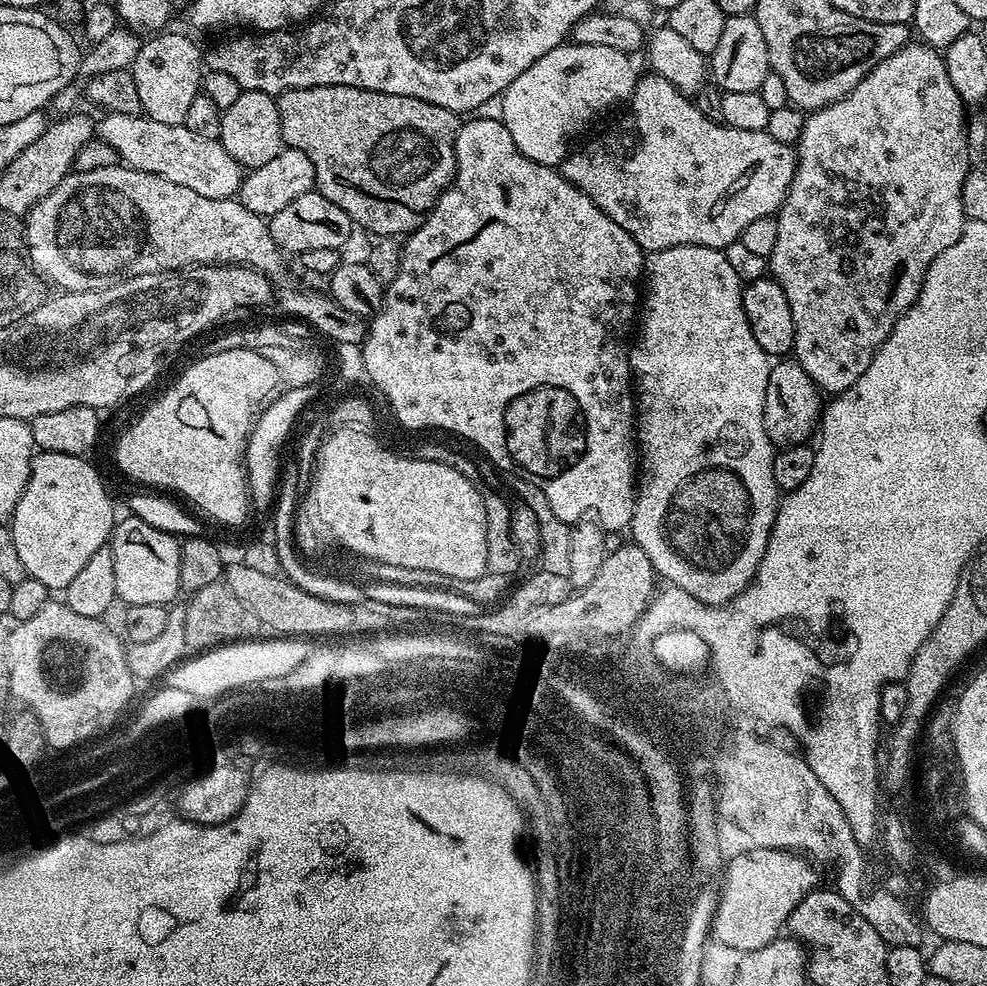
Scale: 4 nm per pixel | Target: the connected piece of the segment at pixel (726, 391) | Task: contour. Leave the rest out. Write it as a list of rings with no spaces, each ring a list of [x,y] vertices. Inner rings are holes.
[[[678,246],[670,250],[662,250],[661,252],[647,253],[644,261],[644,270],[646,273],[646,291],[642,296],[642,319],[638,324],[638,335],[635,337],[634,345],[631,347],[629,353],[629,363],[631,365],[631,373],[634,375],[634,382],[638,391],[638,401],[636,408],[638,415],[634,420],[634,428],[638,433],[638,452],[644,455],[644,468],[642,464],[642,475],[638,480],[638,491],[636,494],[636,509],[632,515],[632,522],[630,525],[631,539],[642,550],[646,550],[646,556],[650,558],[652,565],[656,568],[657,573],[661,577],[664,576],[669,585],[673,588],[681,588],[686,594],[694,595],[698,600],[708,605],[727,605],[729,602],[736,599],[749,584],[756,578],[756,571],[762,562],[762,558],[766,554],[766,546],[770,538],[770,530],[774,526],[774,518],[776,517],[777,507],[782,499],[782,493],[777,488],[774,482],[774,458],[776,452],[774,446],[770,442],[770,438],[766,434],[766,426],[764,425],[764,403],[766,402],[766,382],[768,381],[768,370],[770,367],[770,357],[762,350],[762,346],[758,346],[758,342],[754,342],[754,334],[750,330],[750,322],[744,313],[744,293],[742,291],[742,281],[738,278],[738,274],[734,274],[734,266],[730,266],[730,262],[726,262],[723,251],[715,248],[703,248],[702,246]]]

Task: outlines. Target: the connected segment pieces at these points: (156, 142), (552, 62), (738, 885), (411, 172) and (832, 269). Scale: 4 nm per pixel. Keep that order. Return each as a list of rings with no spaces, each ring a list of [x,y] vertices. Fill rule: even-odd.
[[[110,112],[103,119],[98,124],[99,139],[110,142],[127,167],[170,178],[170,182],[178,182],[178,186],[190,186],[190,190],[194,190],[194,194],[202,194],[202,198],[227,200],[239,193],[245,169],[221,146],[219,140],[202,138],[202,134],[194,134],[194,130],[183,123],[154,122],[143,114],[131,116]]]
[[[565,42],[559,44],[550,54],[542,54],[534,66],[530,66],[502,93],[503,122],[506,130],[510,130],[510,138],[514,138],[514,146],[539,164],[559,166],[564,163],[570,151],[572,136],[576,136],[599,112],[607,110],[611,104],[619,100],[627,101],[636,89],[638,71],[632,65],[633,57],[622,50],[610,50],[610,46],[586,46]]]
[[[760,848],[749,853],[738,853],[729,859],[728,871],[724,873],[723,888],[720,891],[718,904],[710,925],[710,932],[716,935],[717,945],[725,949],[733,948],[742,954],[762,950],[770,941],[777,939],[785,931],[788,916],[806,898],[808,892],[817,887],[816,872],[813,861],[808,856],[789,851],[787,848]]]
[[[335,84],[334,86],[314,86],[313,88],[295,88],[289,92],[280,93],[276,105],[280,111],[280,121],[282,122],[282,138],[287,147],[294,150],[302,150],[310,158],[314,166],[316,175],[315,187],[318,191],[334,202],[335,206],[340,206],[342,210],[349,213],[353,221],[358,222],[364,228],[376,232],[377,237],[391,236],[399,237],[399,232],[411,234],[422,226],[424,217],[431,212],[436,204],[436,199],[445,192],[448,185],[456,176],[456,132],[459,130],[462,120],[459,115],[442,106],[434,106],[430,102],[422,102],[418,98],[406,98],[398,94],[382,94],[374,90],[362,90],[358,86],[346,86],[345,84]]]
[[[909,42],[894,54],[890,54],[890,58],[878,62],[878,66],[867,72],[862,82],[858,82],[858,86],[850,90],[850,94],[805,115],[800,141],[794,146],[794,178],[790,182],[790,190],[780,211],[775,215],[778,222],[778,242],[766,258],[766,268],[771,279],[776,280],[778,286],[782,286],[786,302],[790,302],[790,314],[794,314],[794,359],[802,366],[802,370],[806,370],[806,374],[810,374],[821,393],[844,392],[854,386],[854,382],[858,382],[862,374],[866,374],[866,366],[870,366],[874,354],[880,349],[882,342],[886,342],[890,330],[894,330],[898,318],[918,298],[930,262],[934,262],[934,258],[938,258],[942,250],[950,250],[950,246],[958,242],[966,223],[962,210],[962,182],[966,182],[966,174],[970,171],[968,136],[964,133],[964,111],[966,105],[958,90],[950,86],[943,55],[923,42]]]

